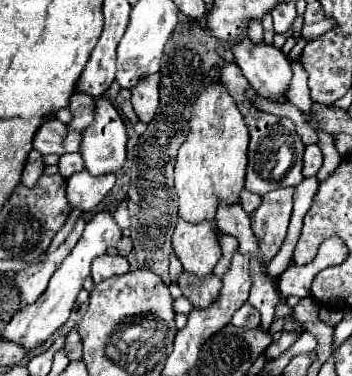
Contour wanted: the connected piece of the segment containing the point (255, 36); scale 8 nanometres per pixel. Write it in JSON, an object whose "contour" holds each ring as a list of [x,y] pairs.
{"contour":[[[251,20],[248,30],[247,30],[248,37],[254,43],[258,43],[263,40],[264,29],[262,26],[261,21],[258,20]]]}

